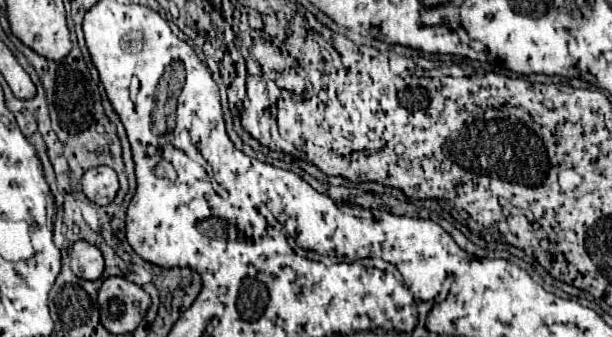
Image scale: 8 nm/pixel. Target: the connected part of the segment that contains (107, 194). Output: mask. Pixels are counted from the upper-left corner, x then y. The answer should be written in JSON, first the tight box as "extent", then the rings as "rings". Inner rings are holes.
{"extent":[81,166,119,206],"rings":[[[99,166],[99,168],[91,168],[83,174],[81,178],[81,188],[83,194],[99,204],[99,206],[107,206],[109,202],[113,202],[117,190],[119,190],[119,180],[113,168],[107,166]]]}

